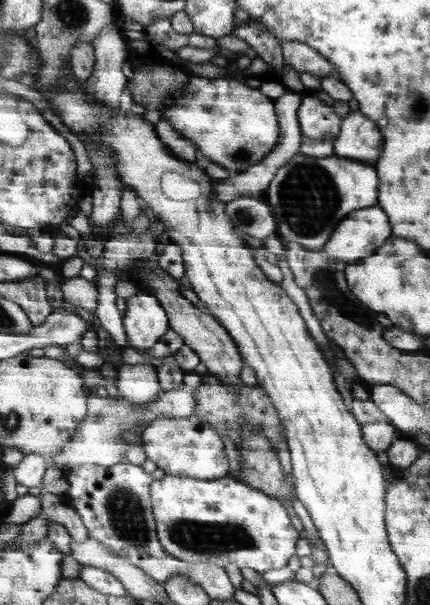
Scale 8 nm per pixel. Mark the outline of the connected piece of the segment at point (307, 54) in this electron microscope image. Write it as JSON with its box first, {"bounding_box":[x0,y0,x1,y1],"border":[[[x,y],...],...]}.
{"bounding_box":[281,41,334,79],"border":[[[289,41],[281,44],[281,46],[283,58],[299,74],[307,72],[307,74],[313,74],[313,76],[322,79],[334,72],[330,62],[327,62],[323,56],[305,44]]]}

